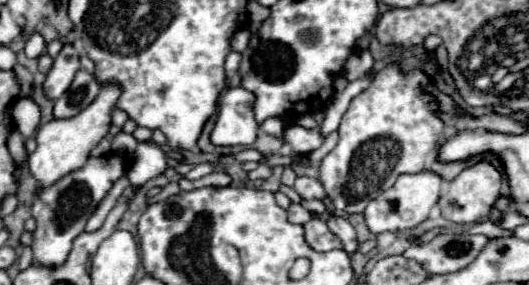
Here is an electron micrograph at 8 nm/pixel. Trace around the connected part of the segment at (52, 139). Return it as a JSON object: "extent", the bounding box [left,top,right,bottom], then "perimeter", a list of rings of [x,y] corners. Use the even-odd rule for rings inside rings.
{"extent":[29,85,121,187],"perimeter":[[[101,85],[97,99],[85,107],[77,117],[69,119],[53,119],[39,127],[37,133],[37,151],[29,155],[29,169],[39,185],[47,187],[59,181],[63,175],[77,171],[85,165],[91,149],[109,133],[111,127],[111,113],[115,111],[117,97],[121,97],[119,85]]]}

